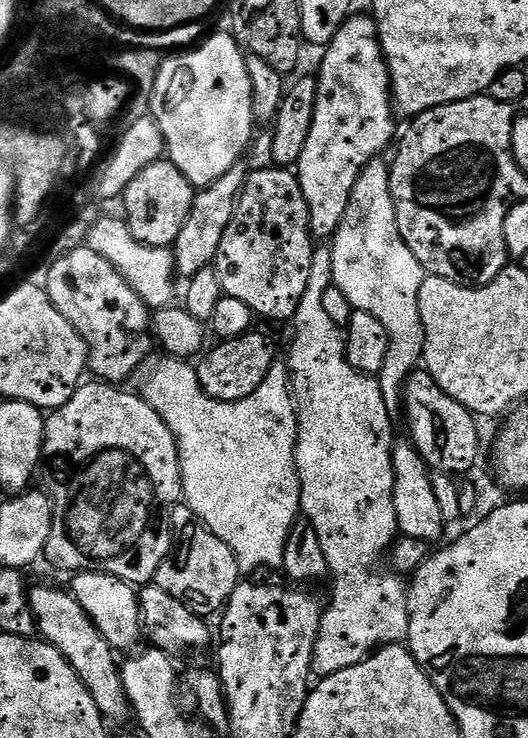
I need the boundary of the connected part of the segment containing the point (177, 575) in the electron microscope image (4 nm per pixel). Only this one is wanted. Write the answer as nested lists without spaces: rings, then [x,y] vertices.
[[[195,526],[184,528],[175,537],[172,551],[158,566],[155,587],[166,590],[170,598],[182,602],[191,612],[199,616],[211,617],[211,612],[219,613],[234,590],[242,582],[242,573],[238,566],[238,558],[234,558],[234,550],[222,542],[209,528]]]

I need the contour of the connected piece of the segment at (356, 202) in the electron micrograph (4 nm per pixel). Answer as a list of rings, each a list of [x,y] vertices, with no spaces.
[[[374,159],[360,171],[358,182],[350,194],[350,202],[346,206],[346,214],[340,225],[336,227],[335,236],[331,237],[330,247],[332,282],[335,288],[342,290],[342,294],[346,294],[355,311],[374,314],[374,318],[378,318],[378,322],[386,326],[388,349],[386,362],[382,362],[378,379],[382,386],[382,399],[386,401],[386,414],[390,414],[392,425],[399,425],[402,420],[404,382],[412,372],[417,371],[418,365],[424,358],[424,327],[422,314],[418,310],[418,290],[422,290],[426,273],[418,258],[414,258],[410,246],[406,246],[398,230],[398,222],[394,214],[394,198],[390,194],[390,164],[387,159]]]

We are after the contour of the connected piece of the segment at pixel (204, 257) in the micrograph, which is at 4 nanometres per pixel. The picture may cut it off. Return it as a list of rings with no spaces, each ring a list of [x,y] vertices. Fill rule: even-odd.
[[[243,163],[234,165],[225,176],[218,178],[218,182],[195,193],[190,218],[186,218],[186,226],[182,226],[182,234],[178,234],[174,245],[176,270],[181,277],[190,278],[215,261],[218,246],[222,242],[222,234],[226,234],[226,226],[230,226],[230,218],[234,218],[236,213],[236,201],[244,191],[246,179],[244,167]]]

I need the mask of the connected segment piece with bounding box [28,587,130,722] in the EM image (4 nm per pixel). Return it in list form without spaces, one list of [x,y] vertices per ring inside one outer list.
[[[33,587],[28,593],[28,605],[32,608],[32,617],[36,619],[39,635],[47,643],[53,644],[66,658],[66,662],[70,662],[78,678],[82,678],[86,690],[90,690],[90,698],[94,698],[105,721],[129,719],[130,709],[120,681],[117,653],[108,645],[106,638],[102,638],[102,634],[71,591]]]

